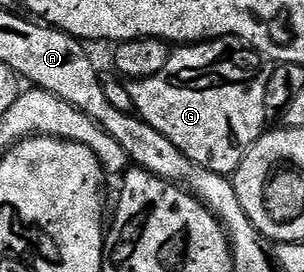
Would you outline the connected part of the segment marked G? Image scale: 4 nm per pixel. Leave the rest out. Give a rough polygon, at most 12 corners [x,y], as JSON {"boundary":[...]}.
{"boundary":[[236,37],[170,50],[133,110],[229,177],[266,130],[270,64]]}

